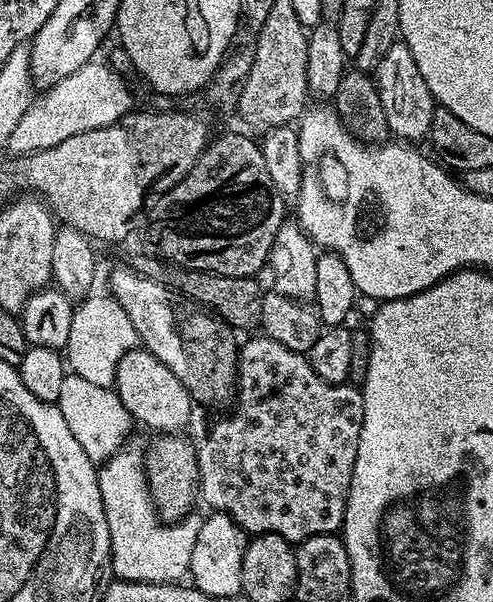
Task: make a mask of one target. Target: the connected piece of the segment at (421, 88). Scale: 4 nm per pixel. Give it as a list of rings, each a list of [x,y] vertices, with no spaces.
[[[402,41],[392,45],[389,52],[382,57],[382,62],[374,75],[391,134],[408,143],[419,142],[418,139],[425,140],[438,105],[429,85],[423,80],[418,63],[414,61],[414,55],[409,47]]]

